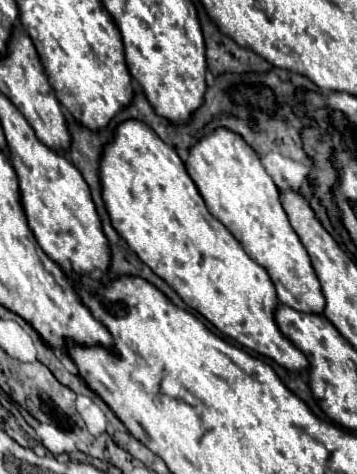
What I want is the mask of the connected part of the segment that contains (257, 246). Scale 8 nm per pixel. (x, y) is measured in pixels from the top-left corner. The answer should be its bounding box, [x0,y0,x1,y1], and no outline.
[185,127,325,313]

